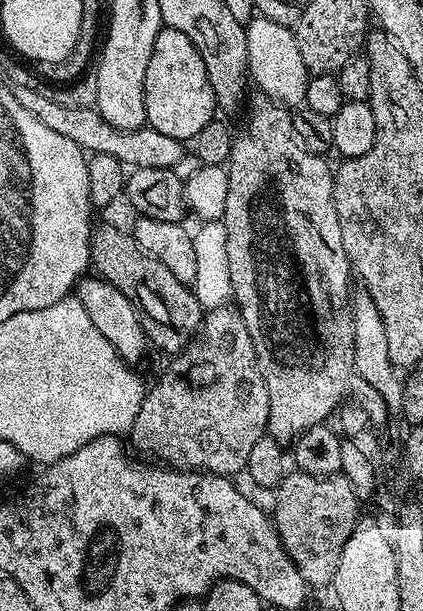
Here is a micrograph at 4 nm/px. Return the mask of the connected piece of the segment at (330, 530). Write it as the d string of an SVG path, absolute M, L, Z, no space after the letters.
M292 471L275 486L276 510L270 516L276 526L276 534L290 555L294 567L309 586L331 586L334 571L338 571L338 559L350 531L361 520L362 503L357 499L354 487L345 477L315 477L309 473Z

